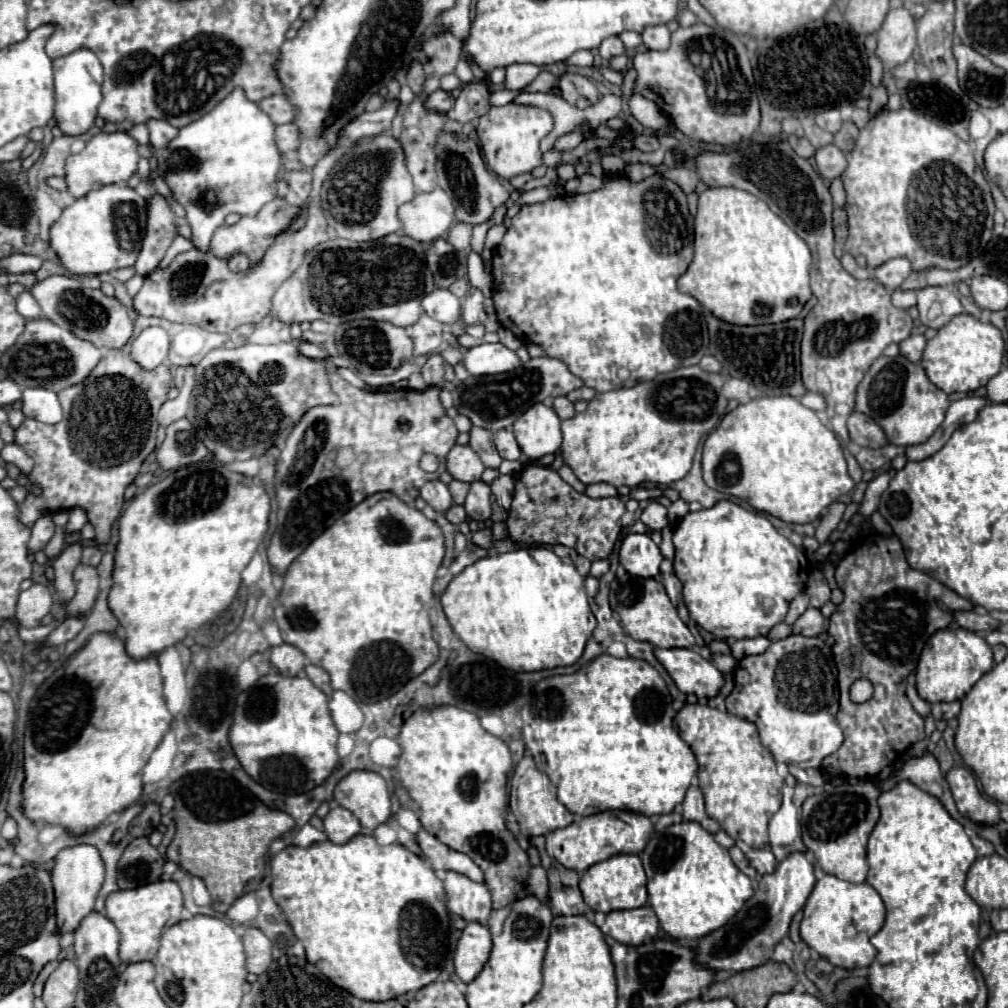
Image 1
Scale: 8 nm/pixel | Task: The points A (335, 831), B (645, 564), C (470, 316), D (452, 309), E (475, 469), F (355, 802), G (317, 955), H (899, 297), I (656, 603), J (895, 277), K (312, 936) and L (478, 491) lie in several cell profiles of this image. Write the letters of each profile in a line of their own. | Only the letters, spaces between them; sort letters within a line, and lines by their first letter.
A
B
C
D
E
F
G K
H
I
J
L

